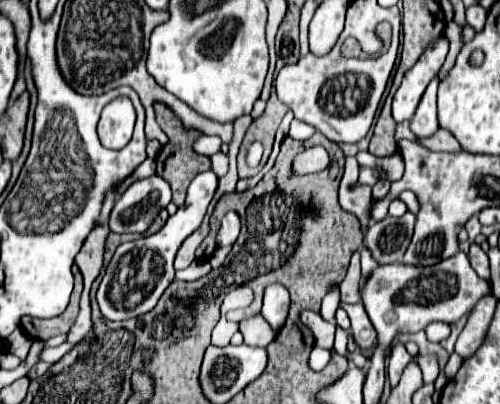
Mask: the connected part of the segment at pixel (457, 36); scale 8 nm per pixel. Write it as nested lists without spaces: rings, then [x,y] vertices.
[[[455,21],[447,23],[447,25],[445,25],[445,35],[447,35],[449,43],[451,43],[451,49],[449,49],[449,55],[447,55],[447,61],[445,61],[443,69],[441,69],[439,79],[443,79],[443,77],[449,73],[449,69],[451,69],[453,63],[455,63],[457,53],[459,53],[461,47],[463,47],[463,25],[459,25],[459,23],[455,23]]]

